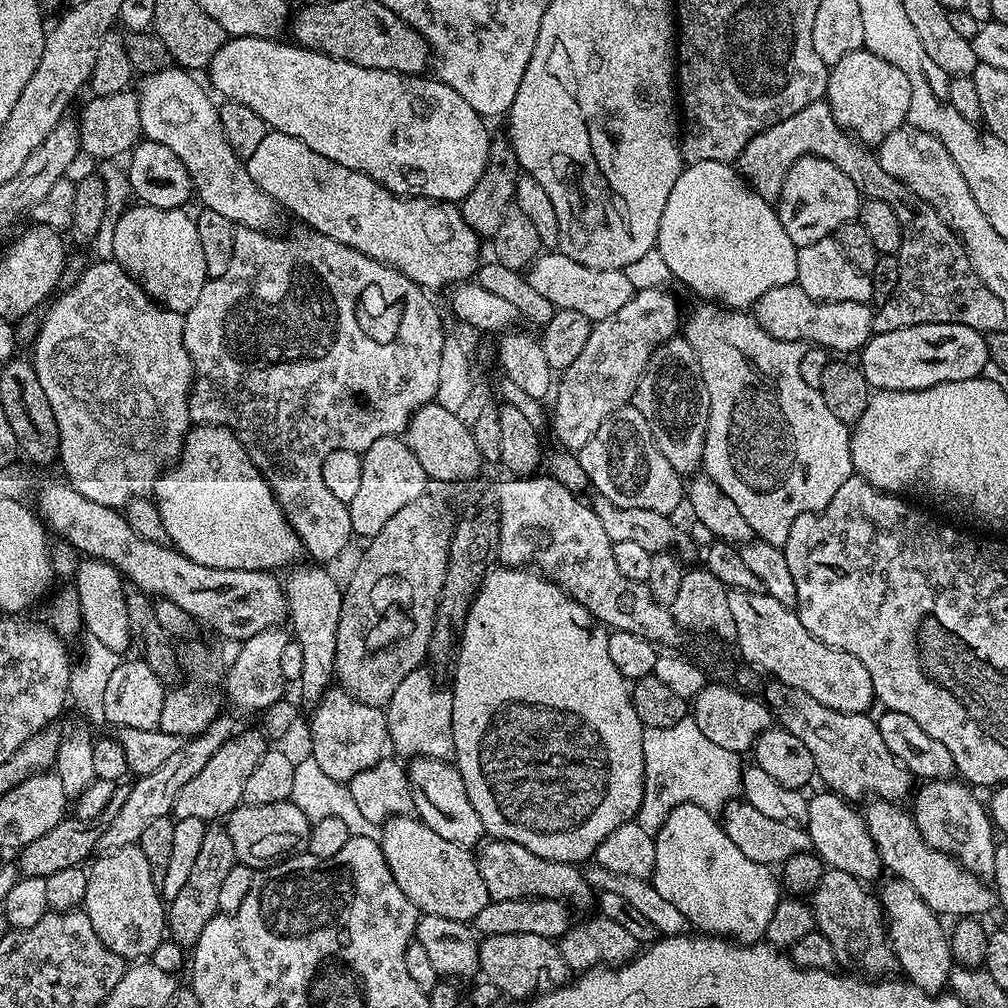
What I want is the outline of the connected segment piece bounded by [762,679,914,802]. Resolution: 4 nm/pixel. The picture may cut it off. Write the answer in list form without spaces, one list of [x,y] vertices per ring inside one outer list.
[[[769,679],[767,683],[762,696],[772,709],[775,723],[794,734],[794,738],[802,738],[802,742],[806,742],[806,750],[810,750],[814,757],[816,776],[824,783],[821,785],[825,789],[850,802],[857,802],[863,796],[900,802],[908,791],[908,795],[913,791],[912,772],[901,760],[894,758],[894,754],[890,754],[871,715],[839,712],[830,706],[822,706],[818,698],[810,698],[810,694],[794,686],[786,686],[780,680]]]

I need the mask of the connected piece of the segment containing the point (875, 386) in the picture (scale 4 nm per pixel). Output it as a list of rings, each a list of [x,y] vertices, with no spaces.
[[[919,324],[902,330],[877,332],[864,345],[858,356],[858,366],[872,390],[918,390],[938,386],[942,382],[962,382],[981,375],[988,362],[988,341],[985,333],[961,324]]]

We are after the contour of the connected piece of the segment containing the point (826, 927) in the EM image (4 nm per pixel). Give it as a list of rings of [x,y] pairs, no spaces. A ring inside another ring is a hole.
[[[828,868],[822,874],[818,886],[810,893],[810,903],[812,911],[816,913],[816,928],[826,938],[830,938],[830,946],[836,955],[836,964],[845,964],[848,968],[860,967],[861,973],[867,974],[872,978],[880,978],[891,968],[897,967],[897,960],[892,945],[889,944],[888,933],[886,931],[885,911],[881,907],[879,899],[875,895],[868,893],[861,881],[855,880],[846,870]]]

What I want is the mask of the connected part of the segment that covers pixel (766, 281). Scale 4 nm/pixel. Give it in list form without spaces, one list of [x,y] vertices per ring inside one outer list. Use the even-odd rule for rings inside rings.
[[[703,160],[702,162],[688,164],[685,167],[684,173],[678,178],[678,182],[674,182],[674,190],[670,190],[670,198],[666,198],[666,210],[662,210],[662,222],[658,226],[655,251],[662,254],[669,273],[675,279],[677,276],[686,287],[697,292],[700,298],[707,298],[717,305],[733,310],[751,309],[756,300],[762,298],[762,294],[766,294],[766,290],[774,290],[774,286],[796,283],[796,254],[798,249],[794,242],[790,242],[790,234],[786,234],[786,230],[782,226],[779,211],[769,201],[762,199],[731,163],[723,164],[713,160]]]

